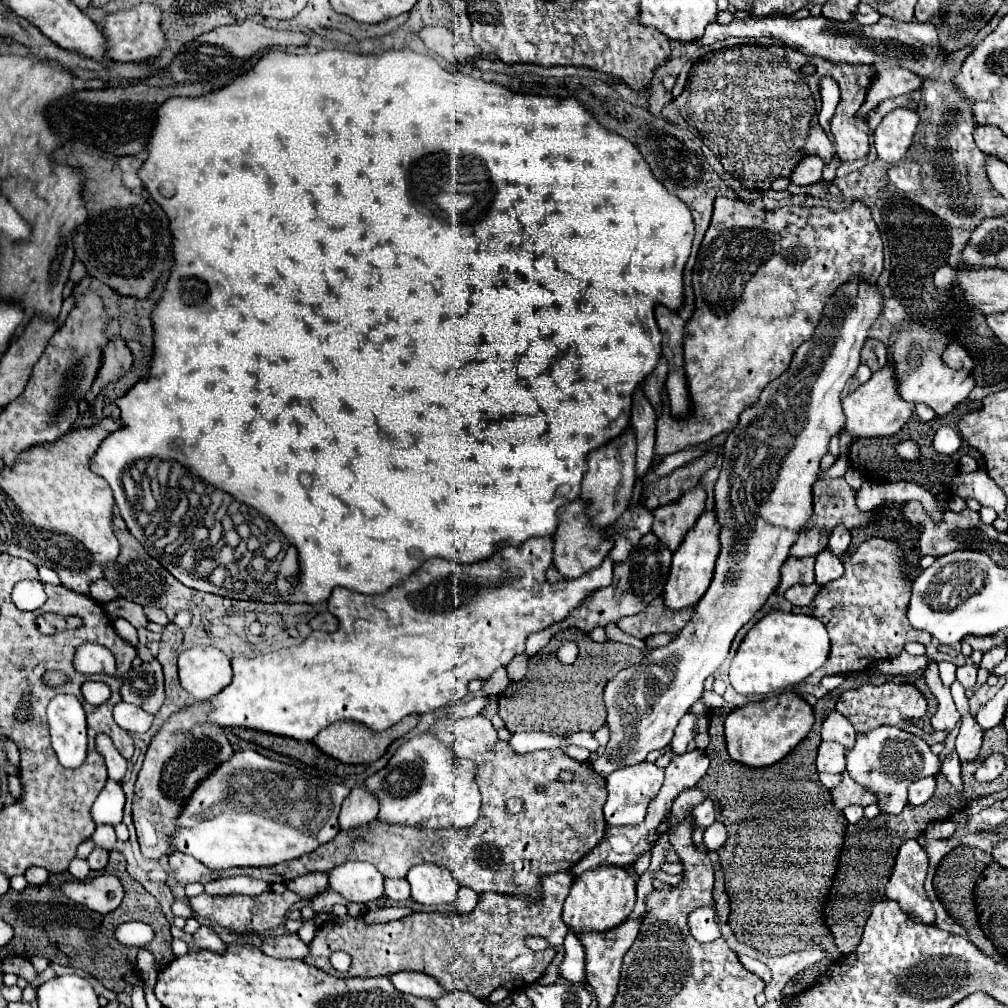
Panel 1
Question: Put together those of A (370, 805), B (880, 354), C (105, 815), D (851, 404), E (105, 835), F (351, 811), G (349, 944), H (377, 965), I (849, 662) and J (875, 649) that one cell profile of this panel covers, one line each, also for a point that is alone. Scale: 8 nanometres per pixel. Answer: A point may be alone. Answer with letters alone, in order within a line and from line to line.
A F
B
C
D
E
G H
I J

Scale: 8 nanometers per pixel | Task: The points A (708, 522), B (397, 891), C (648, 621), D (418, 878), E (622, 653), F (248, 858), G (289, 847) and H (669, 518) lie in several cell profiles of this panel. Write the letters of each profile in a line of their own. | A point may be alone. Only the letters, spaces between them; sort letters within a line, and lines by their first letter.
A
B
C
D
E
F G
H

